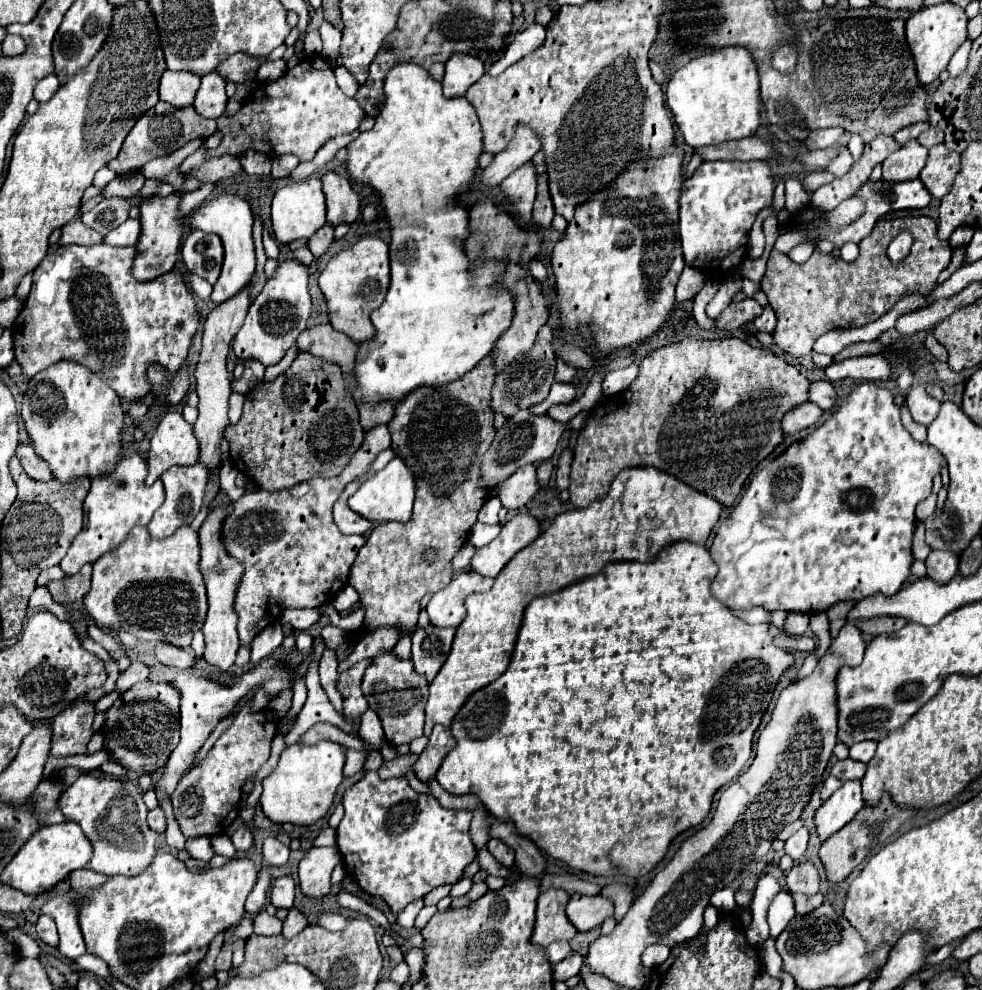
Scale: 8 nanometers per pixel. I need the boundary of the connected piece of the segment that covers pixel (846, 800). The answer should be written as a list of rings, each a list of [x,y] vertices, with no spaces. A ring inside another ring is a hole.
[[[847,780],[841,788],[823,802],[823,806],[815,812],[817,834],[821,840],[829,838],[829,834],[841,830],[861,808],[865,806],[861,798],[859,780]]]

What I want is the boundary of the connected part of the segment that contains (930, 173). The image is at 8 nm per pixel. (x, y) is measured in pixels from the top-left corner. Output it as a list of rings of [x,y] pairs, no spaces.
[[[937,144],[929,150],[927,164],[921,170],[919,178],[929,190],[929,194],[939,200],[949,192],[955,180],[957,168],[959,168],[959,154],[945,148],[945,144]]]

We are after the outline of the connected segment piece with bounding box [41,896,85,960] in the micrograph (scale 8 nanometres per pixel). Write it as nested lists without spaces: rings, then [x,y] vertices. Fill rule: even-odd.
[[[55,896],[43,904],[41,914],[47,914],[55,920],[59,930],[57,948],[65,958],[75,960],[77,956],[85,954],[85,942],[77,924],[77,906],[73,904],[73,898],[65,900],[65,896]]]

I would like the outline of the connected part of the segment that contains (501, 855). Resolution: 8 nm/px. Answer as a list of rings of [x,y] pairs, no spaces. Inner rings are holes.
[[[491,838],[491,840],[487,842],[487,848],[489,848],[489,852],[495,856],[495,860],[501,862],[503,866],[511,868],[511,866],[515,864],[515,852],[513,852],[509,846],[505,846],[501,840]]]

